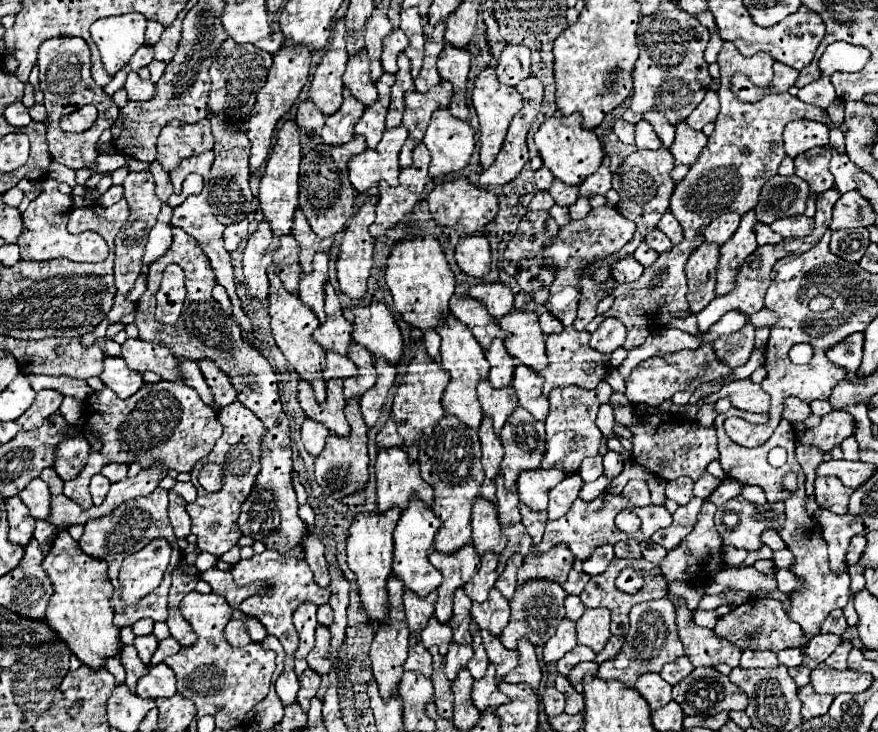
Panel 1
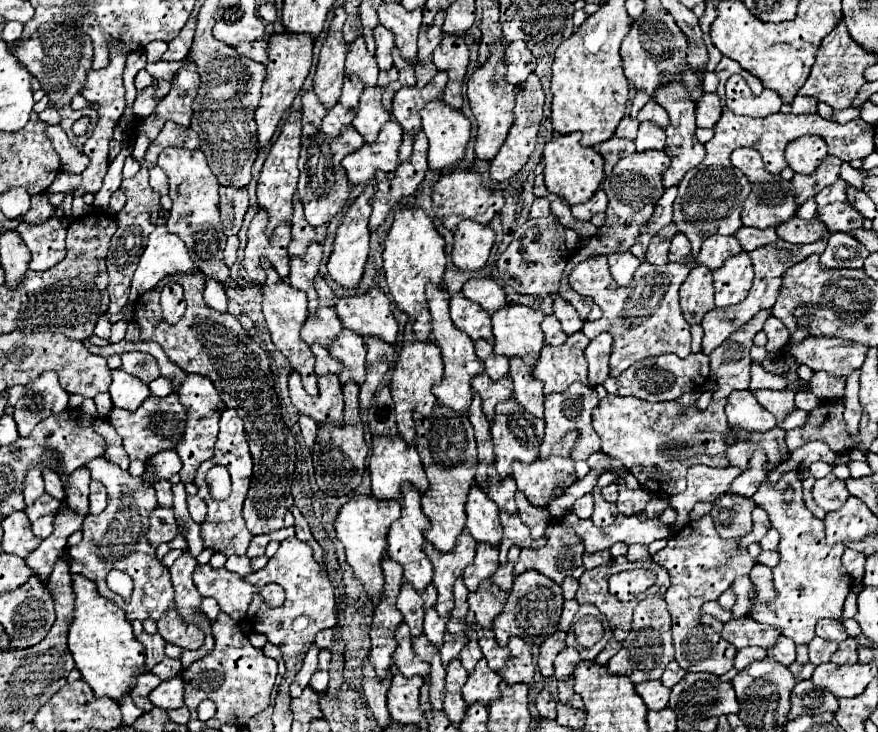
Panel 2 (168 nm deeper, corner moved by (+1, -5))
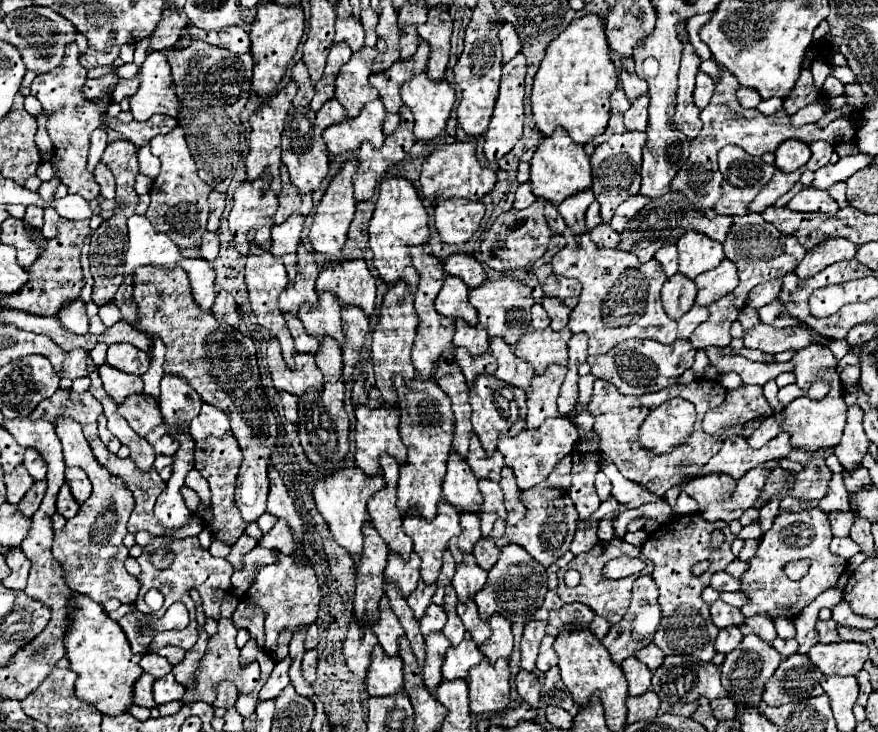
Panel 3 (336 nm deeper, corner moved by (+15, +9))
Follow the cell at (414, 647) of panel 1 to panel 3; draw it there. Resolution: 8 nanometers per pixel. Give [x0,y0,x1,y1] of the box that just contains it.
[372,596,404,656]

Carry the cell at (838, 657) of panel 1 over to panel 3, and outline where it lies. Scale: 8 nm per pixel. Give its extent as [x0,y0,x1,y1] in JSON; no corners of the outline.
[816,620,840,644]

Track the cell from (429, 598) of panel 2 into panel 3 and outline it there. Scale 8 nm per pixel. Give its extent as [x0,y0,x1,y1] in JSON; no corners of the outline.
[384,552,420,598]

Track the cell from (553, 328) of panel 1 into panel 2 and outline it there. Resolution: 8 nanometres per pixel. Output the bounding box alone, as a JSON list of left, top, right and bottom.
[542,316,566,346]

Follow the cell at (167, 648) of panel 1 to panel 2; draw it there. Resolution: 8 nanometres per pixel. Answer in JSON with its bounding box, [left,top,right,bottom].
[152,658,182,680]

